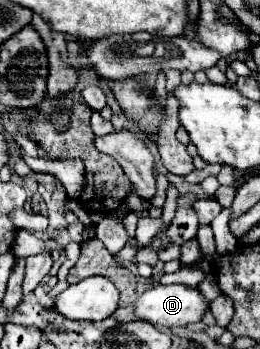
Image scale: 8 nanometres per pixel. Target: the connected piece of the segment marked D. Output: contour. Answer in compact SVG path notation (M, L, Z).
M154 283L134 299L134 315L162 327L184 327L188 323L196 323L202 319L206 309L208 303L200 291L186 285Z

